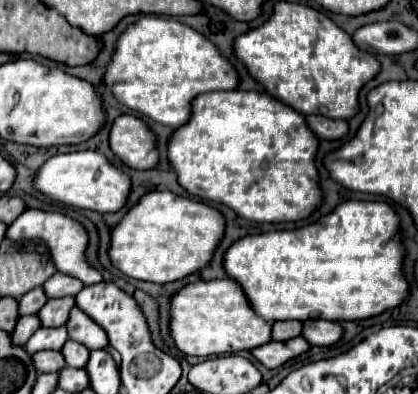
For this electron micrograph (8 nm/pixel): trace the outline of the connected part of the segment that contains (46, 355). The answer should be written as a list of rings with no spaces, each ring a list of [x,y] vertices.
[[[43,350],[33,354],[33,366],[37,368],[39,374],[45,372],[59,372],[65,366],[65,360],[61,356],[61,352],[51,352],[51,350]]]

